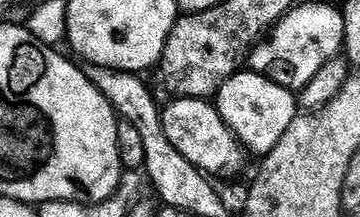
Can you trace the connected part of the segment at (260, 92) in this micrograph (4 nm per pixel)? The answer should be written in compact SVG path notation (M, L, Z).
M236 72L220 85L217 91L217 109L223 117L223 122L239 142L248 151L256 150L259 156L263 156L274 148L292 119L296 117L297 102L292 91L278 86L264 74L246 73Z

